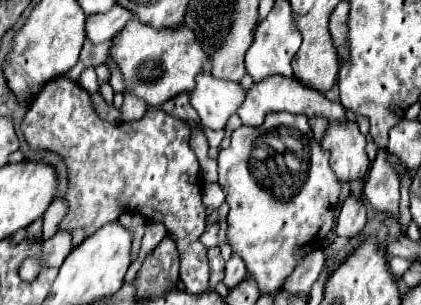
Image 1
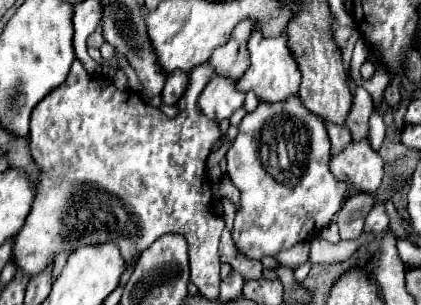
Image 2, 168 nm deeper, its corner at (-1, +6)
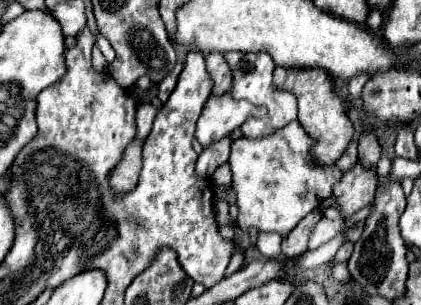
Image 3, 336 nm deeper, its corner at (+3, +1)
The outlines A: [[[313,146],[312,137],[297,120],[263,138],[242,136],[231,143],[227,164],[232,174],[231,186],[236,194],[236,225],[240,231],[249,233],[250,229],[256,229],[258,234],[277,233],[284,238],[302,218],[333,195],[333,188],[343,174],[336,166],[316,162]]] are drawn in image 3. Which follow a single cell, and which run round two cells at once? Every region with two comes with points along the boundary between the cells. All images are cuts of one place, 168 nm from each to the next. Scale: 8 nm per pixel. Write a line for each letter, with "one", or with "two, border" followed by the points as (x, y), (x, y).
A: one

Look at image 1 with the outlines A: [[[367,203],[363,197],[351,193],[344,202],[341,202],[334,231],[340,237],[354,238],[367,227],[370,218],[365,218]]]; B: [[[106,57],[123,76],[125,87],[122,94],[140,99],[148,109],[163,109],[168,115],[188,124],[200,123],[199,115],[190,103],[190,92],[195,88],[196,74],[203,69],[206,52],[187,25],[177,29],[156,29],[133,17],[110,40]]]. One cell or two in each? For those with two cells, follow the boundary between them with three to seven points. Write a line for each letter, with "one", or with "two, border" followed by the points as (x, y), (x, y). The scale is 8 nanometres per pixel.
A: one
B: two, border (189, 93), (182, 92), (177, 94), (169, 99), (162, 108)

